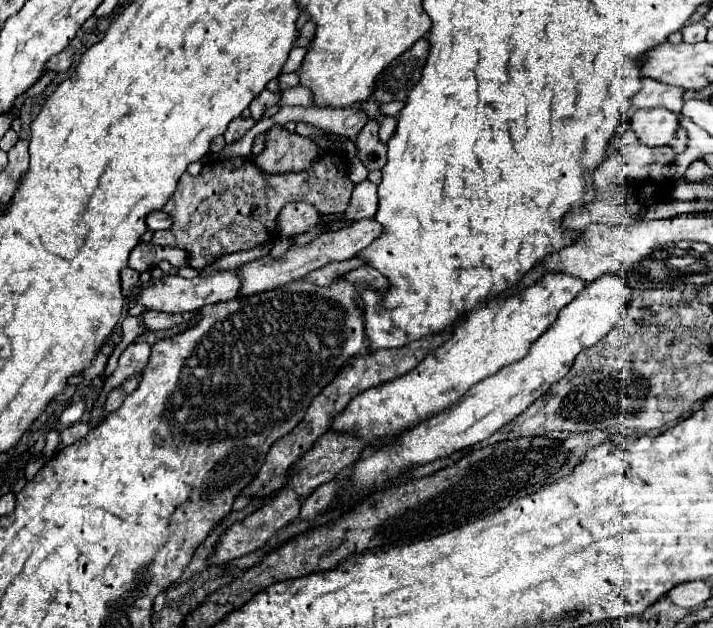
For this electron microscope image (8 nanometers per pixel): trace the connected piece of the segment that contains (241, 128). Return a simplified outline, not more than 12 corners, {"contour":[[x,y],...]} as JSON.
{"contour":[[237,117],[225,131],[225,141],[235,143],[253,125],[255,119]]}

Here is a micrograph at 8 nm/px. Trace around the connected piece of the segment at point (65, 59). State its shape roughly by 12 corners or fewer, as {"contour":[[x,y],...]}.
{"contour":[[73,49],[51,57],[47,71],[67,71],[73,63]]}

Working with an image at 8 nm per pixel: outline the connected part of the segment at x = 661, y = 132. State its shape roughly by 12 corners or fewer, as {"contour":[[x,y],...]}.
{"contour":[[663,107],[637,109],[629,121],[649,147],[667,145],[679,127]]}

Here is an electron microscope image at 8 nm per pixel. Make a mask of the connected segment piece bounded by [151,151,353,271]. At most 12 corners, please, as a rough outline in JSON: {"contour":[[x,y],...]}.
{"contour":[[345,153],[301,173],[245,157],[181,175],[151,243],[189,267],[277,237],[289,201],[347,209]]}

